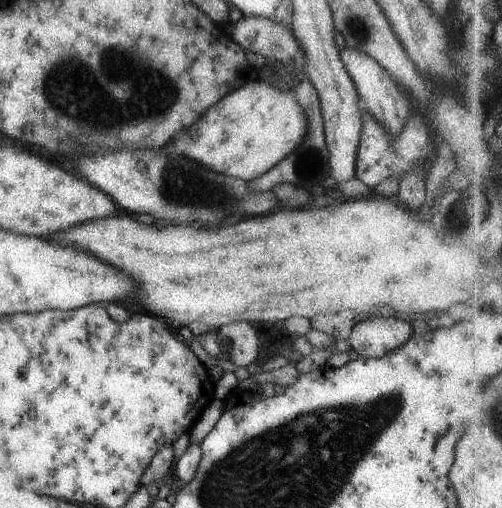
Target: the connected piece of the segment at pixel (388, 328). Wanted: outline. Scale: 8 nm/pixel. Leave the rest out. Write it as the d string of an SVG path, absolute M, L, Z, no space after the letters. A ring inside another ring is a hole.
M391 313L367 316L351 328L347 341L359 358L380 358L403 345L412 335L411 325Z

